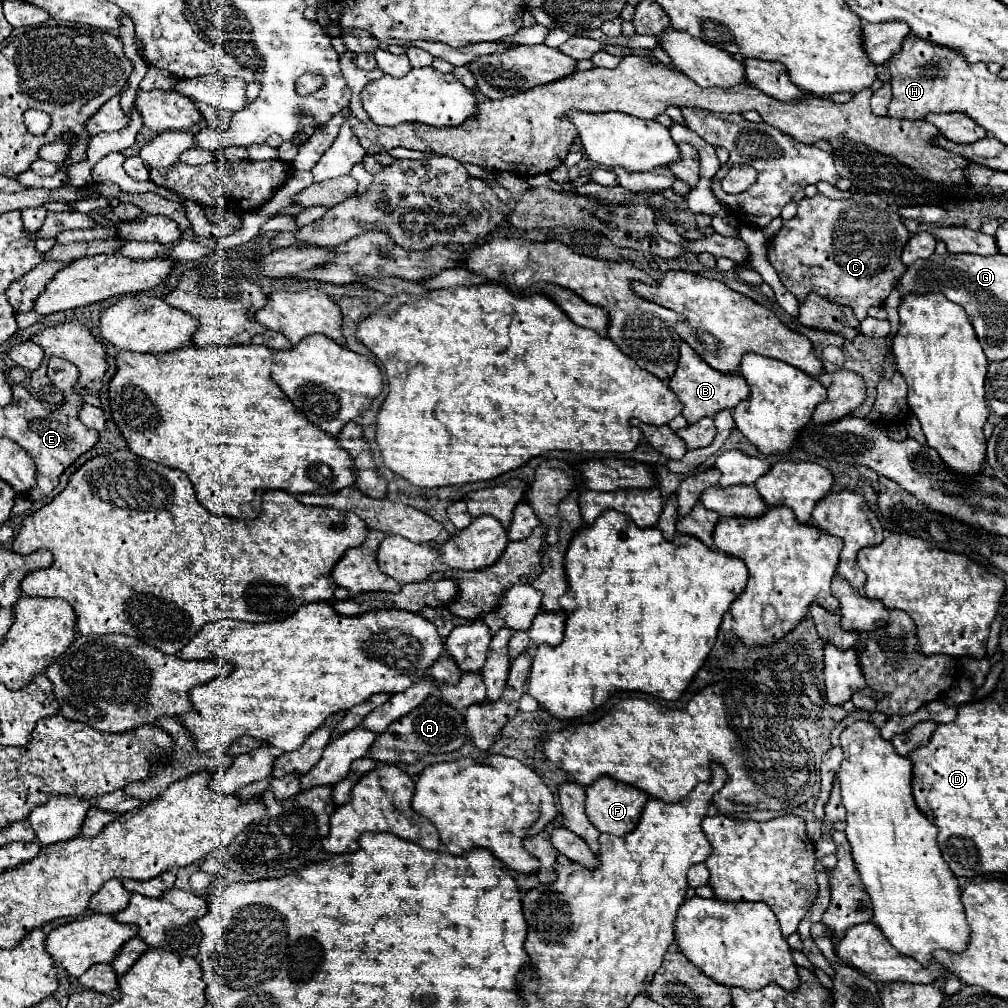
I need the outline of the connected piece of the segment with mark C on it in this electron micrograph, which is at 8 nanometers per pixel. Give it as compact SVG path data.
M818 192L798 204L798 214L792 220L782 222L780 232L768 242L768 260L776 268L782 284L798 298L798 302L804 302L808 294L814 292L834 304L852 308L854 316L864 320L868 316L866 310L870 306L882 306L892 292L894 282L904 274L906 266L902 264L900 254L908 238L910 232L900 214L892 210L890 204L884 204L880 196L856 192L846 200L832 200Z

